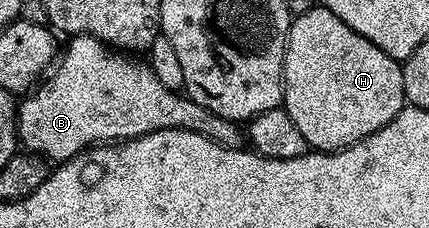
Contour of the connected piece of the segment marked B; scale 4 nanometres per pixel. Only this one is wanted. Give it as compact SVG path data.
M75 34L68 40L71 41L67 44L67 53L64 56L62 53L58 57L50 75L34 91L18 101L17 140L22 147L23 144L27 147L24 149L28 153L46 158L48 161L66 162L76 159L80 155L79 151L82 153L92 146L103 146L108 142L126 142L140 136L148 136L149 133L157 130L170 128L184 128L196 132L213 142L224 144L227 148L240 147L241 128L236 121L221 118L205 106L193 102L190 96L161 86L157 74L153 74L150 63L143 61L142 64L139 58L132 58L104 44L96 36Z

